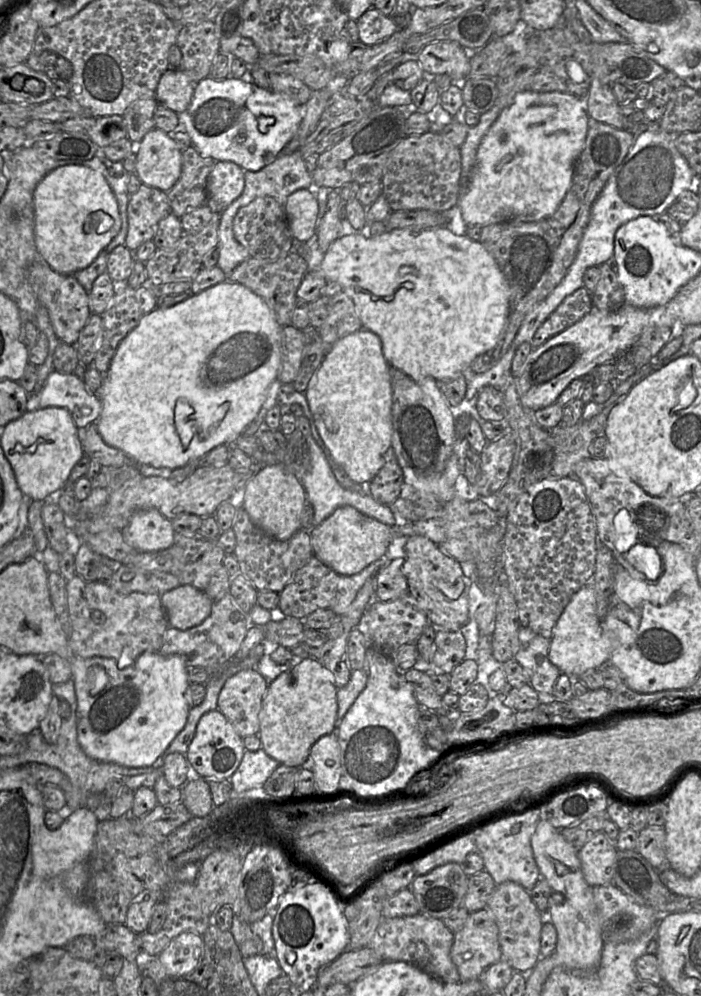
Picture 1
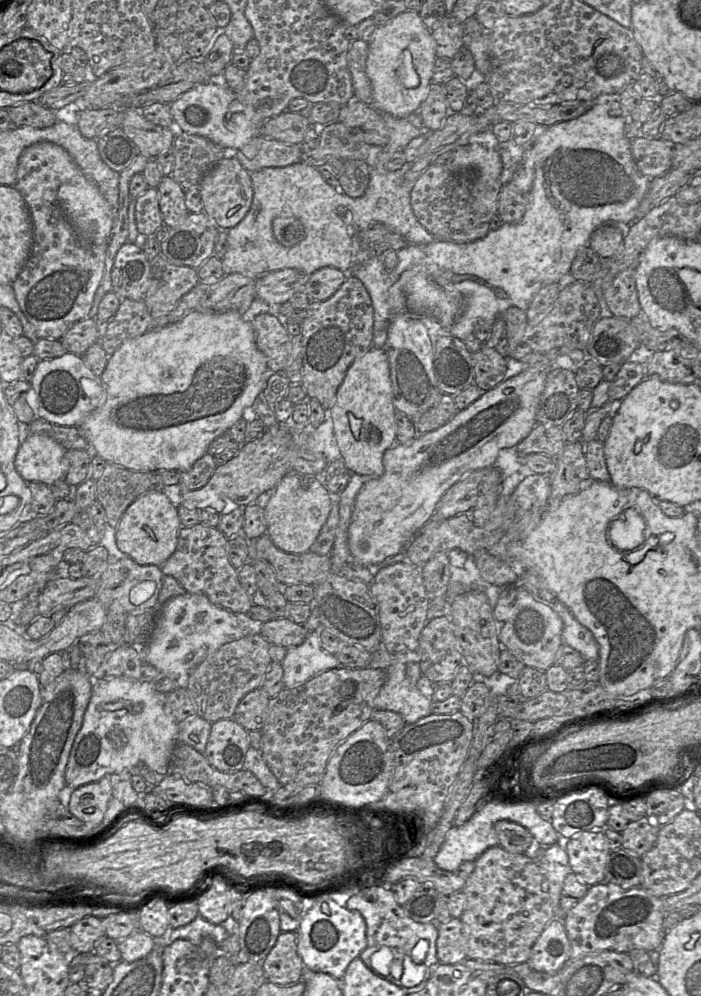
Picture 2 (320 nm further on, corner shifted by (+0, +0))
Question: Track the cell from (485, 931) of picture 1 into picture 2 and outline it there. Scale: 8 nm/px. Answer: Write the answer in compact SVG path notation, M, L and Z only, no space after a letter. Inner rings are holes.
M451 918L447 923L438 924L437 958L442 964L458 964L468 959L460 919Z

